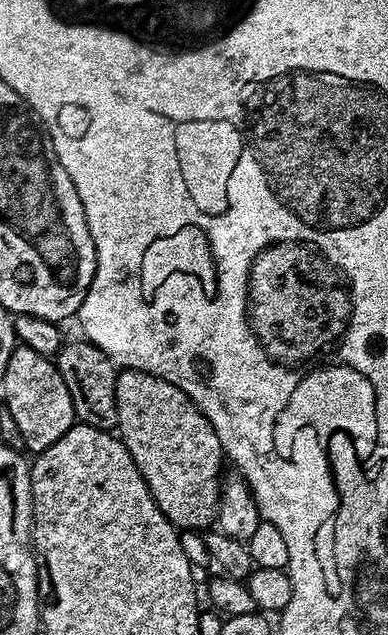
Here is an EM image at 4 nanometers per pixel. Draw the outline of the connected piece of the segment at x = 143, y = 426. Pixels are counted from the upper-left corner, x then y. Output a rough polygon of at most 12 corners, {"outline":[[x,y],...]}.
{"outline":[[116,377],[118,438],[183,533],[219,514],[225,456],[177,385]]}

